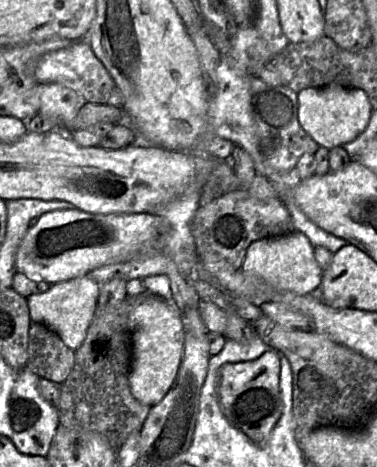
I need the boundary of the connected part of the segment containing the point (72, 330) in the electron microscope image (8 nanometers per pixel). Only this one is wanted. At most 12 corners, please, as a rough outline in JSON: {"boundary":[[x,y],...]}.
{"boundary":[[87,275],[27,298],[30,319],[75,351],[97,309]]}

